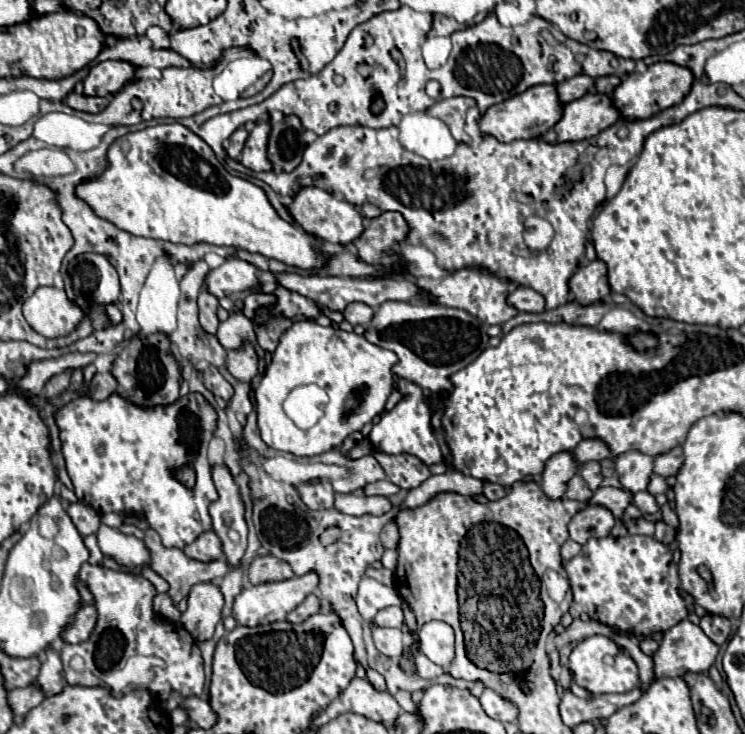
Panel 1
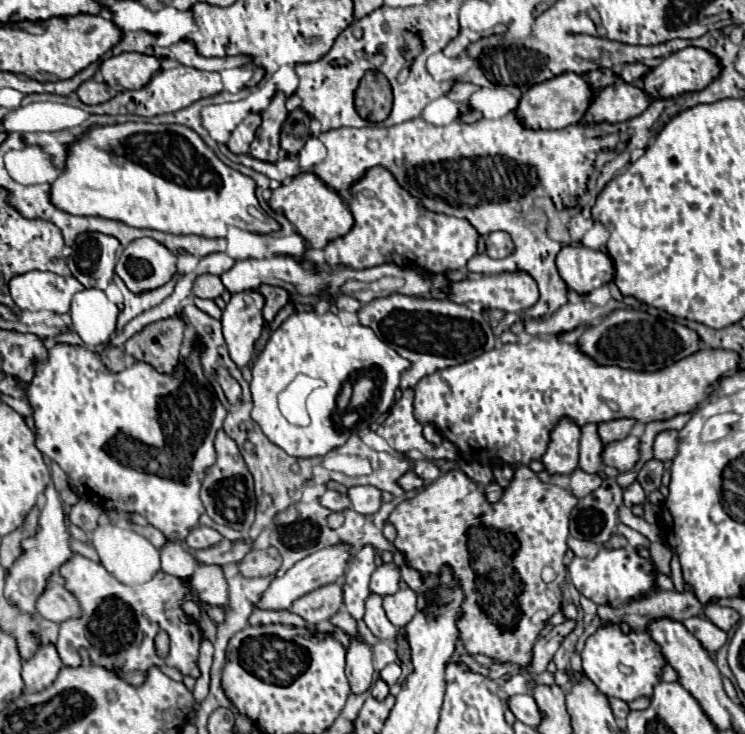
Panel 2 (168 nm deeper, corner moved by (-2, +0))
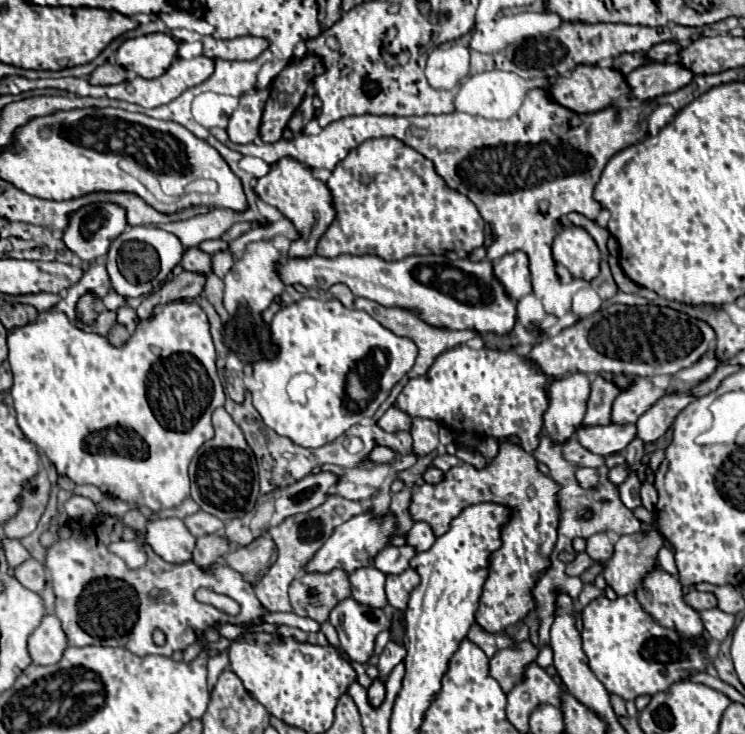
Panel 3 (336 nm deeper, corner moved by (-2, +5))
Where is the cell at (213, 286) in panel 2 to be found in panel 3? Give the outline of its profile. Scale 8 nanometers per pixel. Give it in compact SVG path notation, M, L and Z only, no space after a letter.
M184 247L184 255L182 255L180 265L188 271L198 271L204 275L208 275L212 271L210 269L210 255L198 247Z

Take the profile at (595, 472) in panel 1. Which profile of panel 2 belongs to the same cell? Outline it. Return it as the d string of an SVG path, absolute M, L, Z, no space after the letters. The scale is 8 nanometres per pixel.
M596 424L582 426L582 438L580 438L580 470L588 474L598 474L604 468L600 452L604 452L604 446L598 438Z

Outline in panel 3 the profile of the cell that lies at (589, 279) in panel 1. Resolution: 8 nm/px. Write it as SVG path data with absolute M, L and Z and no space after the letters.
M562 227L552 243L552 253L578 279L592 281L600 273L598 245L584 227Z

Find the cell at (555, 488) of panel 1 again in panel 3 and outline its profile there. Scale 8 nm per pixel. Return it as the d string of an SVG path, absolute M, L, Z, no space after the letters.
M568 375L548 385L548 411L544 413L544 425L556 443L564 443L580 427L588 395L588 375Z

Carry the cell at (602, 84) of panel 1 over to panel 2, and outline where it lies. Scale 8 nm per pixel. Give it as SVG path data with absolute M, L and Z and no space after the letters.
M624 64L620 70L618 70L618 78L622 82L628 82L628 84L640 84L642 82L642 76L648 72L648 68L644 64Z

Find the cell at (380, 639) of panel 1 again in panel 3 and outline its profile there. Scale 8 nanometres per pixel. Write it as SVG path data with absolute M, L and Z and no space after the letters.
M360 567L360 569L352 571L350 573L352 597L356 601L360 601L362 605L386 607L384 579L386 579L386 575L382 571L376 571L376 567Z

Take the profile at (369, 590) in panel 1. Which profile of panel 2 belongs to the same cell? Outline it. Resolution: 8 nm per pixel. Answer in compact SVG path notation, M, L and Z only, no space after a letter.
M382 564L370 578L370 592L378 596L392 596L392 592L400 590L400 570L394 564Z

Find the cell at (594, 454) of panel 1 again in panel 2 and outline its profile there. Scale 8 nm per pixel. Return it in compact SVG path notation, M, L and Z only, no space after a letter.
M612 420L612 422L602 422L598 426L598 432L600 432L600 440L602 444L610 444L610 442L616 442L616 440L624 440L632 428L634 428L634 420Z

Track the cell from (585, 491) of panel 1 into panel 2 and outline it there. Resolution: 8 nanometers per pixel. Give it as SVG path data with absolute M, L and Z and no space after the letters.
M580 468L570 476L570 492L576 498L584 498L590 492L594 492L602 484L602 478L598 474L586 474Z

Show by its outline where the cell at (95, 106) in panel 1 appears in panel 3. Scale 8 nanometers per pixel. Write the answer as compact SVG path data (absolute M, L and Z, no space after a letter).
M104 63L90 75L92 85L116 85L124 81L126 81L126 69L116 63Z

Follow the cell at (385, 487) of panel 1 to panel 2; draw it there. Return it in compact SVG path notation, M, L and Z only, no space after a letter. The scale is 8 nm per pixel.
M406 472L404 476L400 476L398 484L400 484L400 488L402 488L404 492L414 490L414 488L422 488L422 486L424 486L424 482L422 482L416 474L412 474L412 472Z

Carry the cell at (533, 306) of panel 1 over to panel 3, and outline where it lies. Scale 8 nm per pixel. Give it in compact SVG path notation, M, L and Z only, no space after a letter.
M514 251L512 255L504 255L494 261L494 273L506 287L506 293L512 299L522 299L532 293L528 255L524 251Z

